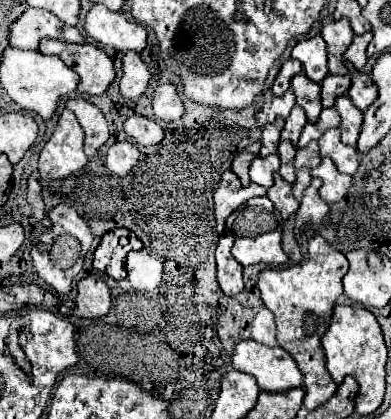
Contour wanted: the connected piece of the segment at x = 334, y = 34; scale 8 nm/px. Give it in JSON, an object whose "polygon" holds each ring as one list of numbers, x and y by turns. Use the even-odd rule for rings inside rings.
{"polygon":[[341,18,337,22,331,22,331,24,323,26,321,36,327,42,327,50,329,50,329,72,345,76,347,68,343,64,343,54,349,48,353,36,355,36,351,26,349,26,349,20]]}

